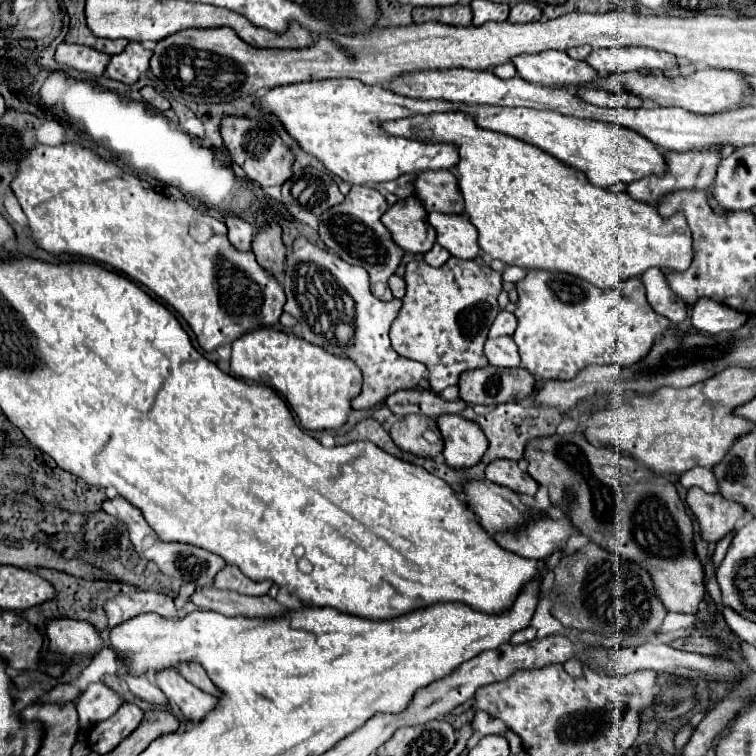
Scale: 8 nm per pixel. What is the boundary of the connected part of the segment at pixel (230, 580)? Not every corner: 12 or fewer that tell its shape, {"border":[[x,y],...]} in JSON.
{"border":[[226,564],[214,588],[264,596],[272,582],[254,582],[240,568]]}

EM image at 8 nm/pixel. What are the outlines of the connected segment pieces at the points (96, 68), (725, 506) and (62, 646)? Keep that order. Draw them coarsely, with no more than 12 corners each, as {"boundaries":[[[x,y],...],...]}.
{"boundaries":[[[60,44],[56,62],[104,74],[108,56],[88,46]],[[690,488],[686,498],[706,542],[732,532],[744,508]],[[50,620],[50,648],[96,654],[102,634],[80,620]]]}

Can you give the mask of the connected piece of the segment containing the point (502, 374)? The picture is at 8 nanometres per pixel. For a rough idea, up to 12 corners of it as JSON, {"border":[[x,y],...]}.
{"border":[[486,366],[458,380],[460,400],[496,406],[534,390],[524,368]]}

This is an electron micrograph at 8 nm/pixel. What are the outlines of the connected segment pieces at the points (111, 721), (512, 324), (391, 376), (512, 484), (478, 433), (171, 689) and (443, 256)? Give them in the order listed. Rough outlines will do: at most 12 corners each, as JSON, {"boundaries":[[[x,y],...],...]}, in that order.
{"boundaries":[[[134,704],[120,706],[88,736],[98,754],[112,752],[142,720]],[[500,312],[490,326],[488,338],[512,336],[516,316]],[[298,236],[284,312],[302,338],[362,370],[354,410],[416,388],[424,364],[394,352],[402,302],[368,272]],[[494,460],[486,478],[524,496],[534,496],[536,480],[514,460]],[[460,414],[438,416],[444,460],[478,464],[488,448],[482,428]],[[176,668],[156,672],[168,702],[192,722],[216,706],[216,696],[184,680]],[[440,244],[424,254],[430,266],[442,266],[450,258],[448,250]]]}

